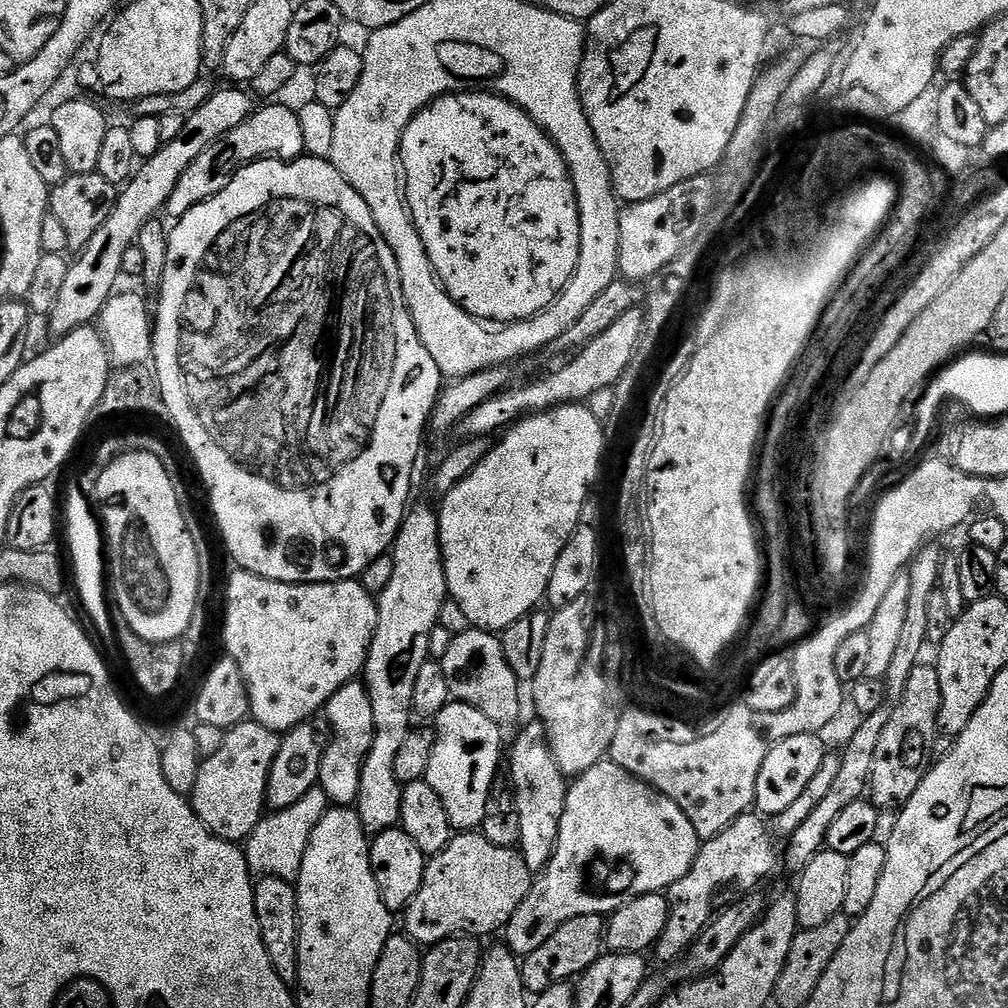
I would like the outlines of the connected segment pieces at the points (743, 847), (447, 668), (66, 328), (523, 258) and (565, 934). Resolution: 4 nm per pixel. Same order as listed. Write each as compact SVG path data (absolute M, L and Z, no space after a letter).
M756 814L740 816L729 828L703 841L700 853L694 858L694 866L690 866L686 875L666 889L668 921L666 930L654 945L655 951L669 952L675 958L683 957L713 919L712 903L716 900L719 888L728 888L731 884L752 888L762 883L767 876L774 875L776 860L778 864L775 842L769 825Z
M470 627L465 633L453 636L442 663L446 686L453 701L474 706L474 710L482 710L490 722L499 724L504 730L508 730L511 724L521 723L522 681L516 677L514 670L510 670L499 635L485 632L482 628Z
M217 87L212 97L198 106L198 110L187 113L182 134L178 134L174 142L166 142L161 146L158 154L143 161L132 179L123 185L110 218L102 222L98 234L94 234L84 251L69 263L66 283L62 285L50 317L53 330L60 332L56 334L67 334L75 328L91 325L99 317L101 310L117 291L116 279L121 279L122 257L126 255L126 250L133 248L140 239L142 229L153 223L155 216L152 215L167 205L170 194L174 194L174 186L178 186L178 178L186 174L190 162L194 162L194 158L198 158L198 154L202 154L202 150L209 148L215 140L221 140L227 132L242 126L242 122L252 116L253 97L243 87L227 87Z
M457 92L445 94L432 101L427 108L406 126L400 139L400 166L402 169L402 187L408 212L412 215L414 226L426 246L426 254L440 281L457 306L471 316L477 316L485 322L497 325L514 324L518 320L529 320L537 316L543 308L551 306L560 296L560 292L570 282L580 257L580 215L576 205L576 195L572 179L564 156L557 150L556 144L538 127L523 108L519 108L504 96L494 96L491 92Z
M580 915L570 918L534 954L523 957L520 966L520 977L524 980L524 987L529 993L539 994L550 990L556 984L572 982L577 979L602 954L606 936L606 920L603 916Z

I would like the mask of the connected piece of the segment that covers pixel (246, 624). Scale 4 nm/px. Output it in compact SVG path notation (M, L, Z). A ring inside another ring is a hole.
M236 570L236 573L228 580L228 609L224 612L224 644L228 647L227 659L235 662L238 670L242 670L242 678L246 682L248 691L251 719L257 724L266 726L266 730L277 734L287 734L298 725L311 721L319 713L316 711L319 708L321 711L327 705L328 700L334 698L334 694L338 694L338 690L342 690L342 686L357 679L361 675L365 662L368 661L368 651L378 626L377 603L377 597L366 591L359 579L338 580L331 584L287 584L270 578L262 578L253 572Z

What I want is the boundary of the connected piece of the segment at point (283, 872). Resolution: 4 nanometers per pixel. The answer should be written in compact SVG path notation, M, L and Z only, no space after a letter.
M317 786L302 794L302 798L294 802L294 806L265 815L246 841L248 868L252 871L253 877L273 876L289 882L295 881L302 866L302 858L306 854L306 846L310 842L310 834L314 834L314 826L322 822L329 807L326 794Z

